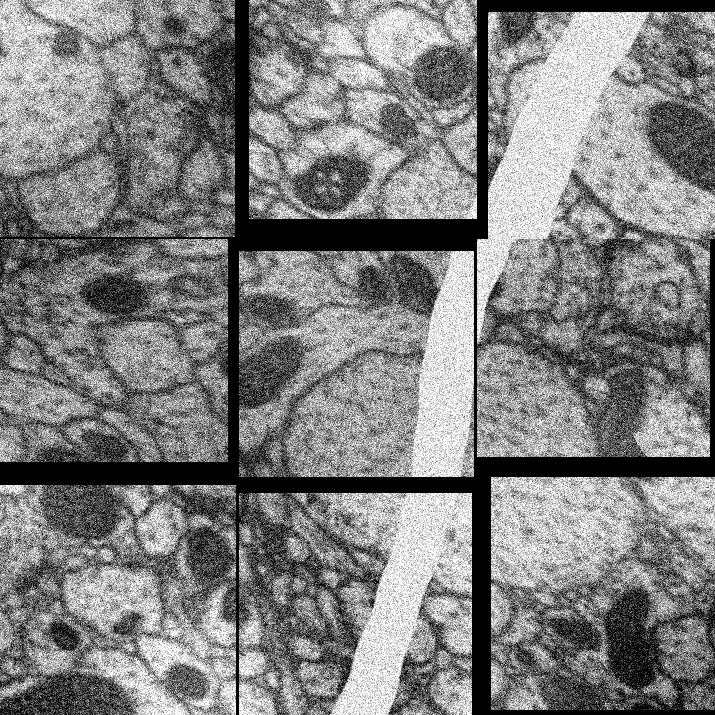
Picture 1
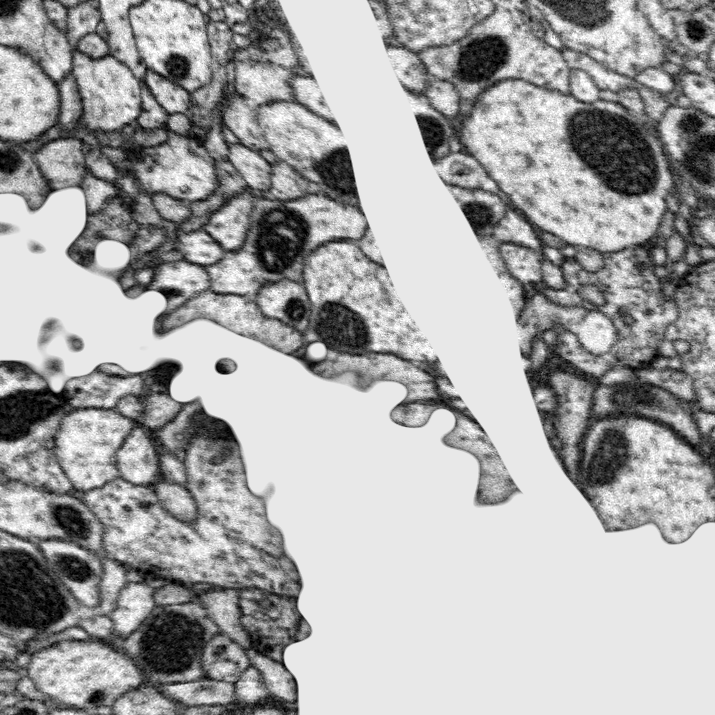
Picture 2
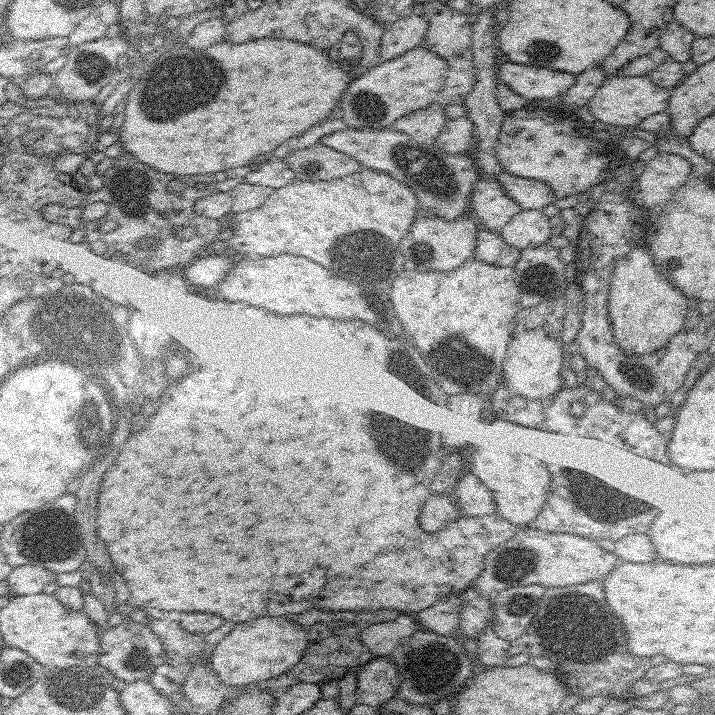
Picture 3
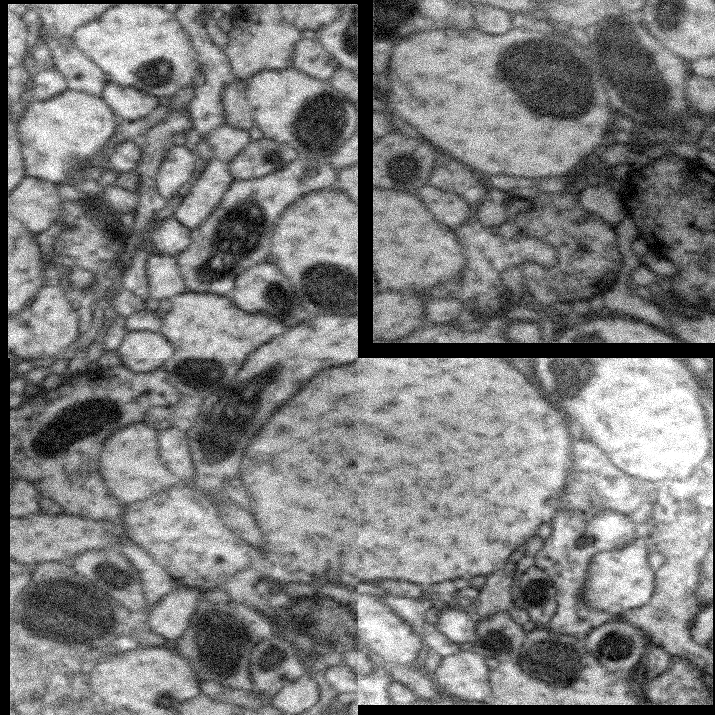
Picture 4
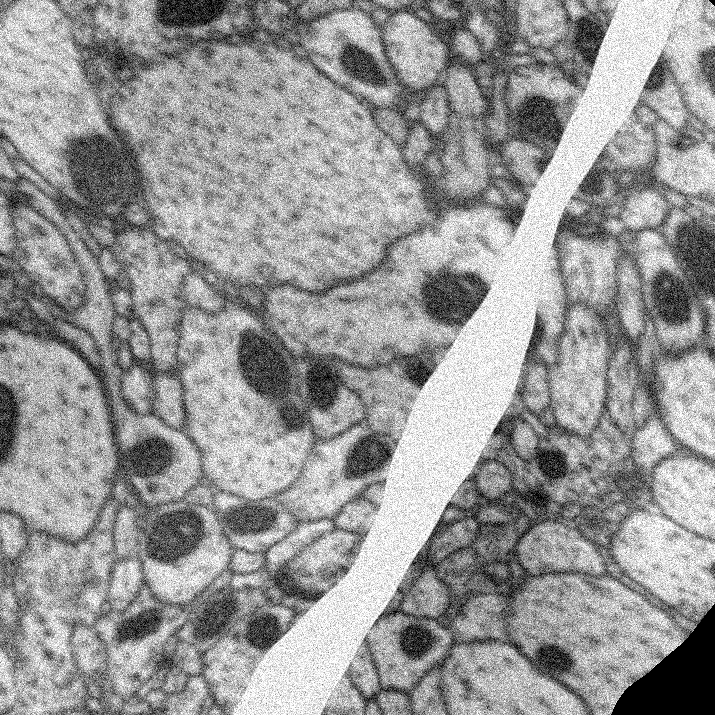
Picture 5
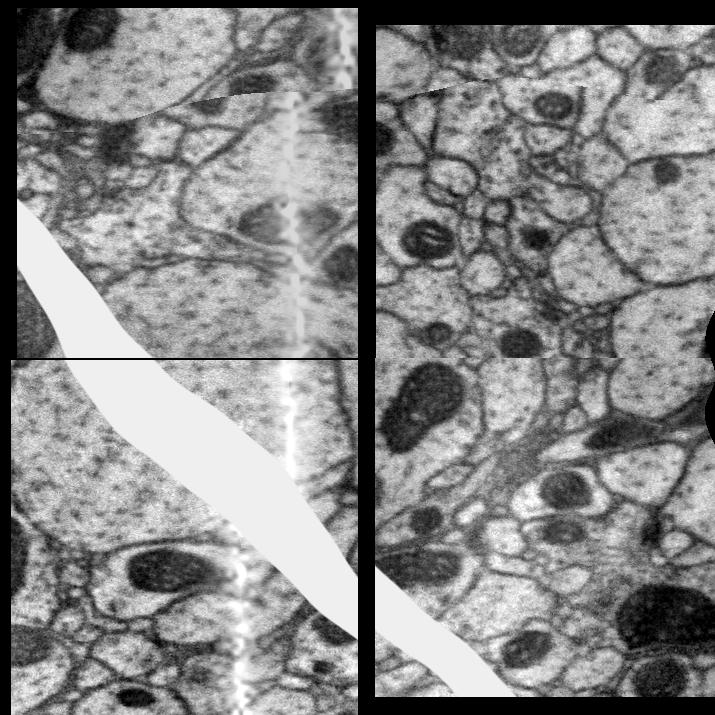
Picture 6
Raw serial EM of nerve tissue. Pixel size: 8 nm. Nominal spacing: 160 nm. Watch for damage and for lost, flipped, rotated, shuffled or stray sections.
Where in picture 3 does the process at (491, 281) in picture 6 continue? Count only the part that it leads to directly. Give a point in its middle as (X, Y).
(532, 367)

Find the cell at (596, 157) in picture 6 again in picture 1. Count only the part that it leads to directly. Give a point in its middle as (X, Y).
(128, 63)

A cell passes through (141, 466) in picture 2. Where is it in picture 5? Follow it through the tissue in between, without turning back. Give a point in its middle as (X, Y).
(536, 392)

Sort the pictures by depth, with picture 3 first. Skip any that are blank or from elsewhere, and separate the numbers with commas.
3, 2, 4, 1, 5, 6

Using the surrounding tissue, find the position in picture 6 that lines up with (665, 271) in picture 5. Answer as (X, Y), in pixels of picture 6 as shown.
(535, 497)

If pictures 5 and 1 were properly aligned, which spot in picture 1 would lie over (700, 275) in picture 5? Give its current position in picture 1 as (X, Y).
(81, 491)

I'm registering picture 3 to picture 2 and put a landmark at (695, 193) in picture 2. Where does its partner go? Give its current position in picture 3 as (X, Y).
(92, 111)

